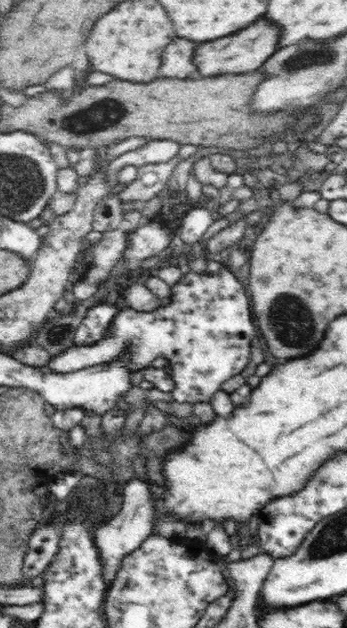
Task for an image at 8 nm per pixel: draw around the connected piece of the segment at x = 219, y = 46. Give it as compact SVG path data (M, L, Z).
M258 20L254 24L250 24L248 28L226 36L222 40L214 40L210 44L202 44L194 50L192 62L194 66L200 70L202 76L218 76L218 74L242 74L242 72L252 72L256 70L260 64L264 64L264 60L276 52L278 36L281 34L281 28L268 24L266 20Z

